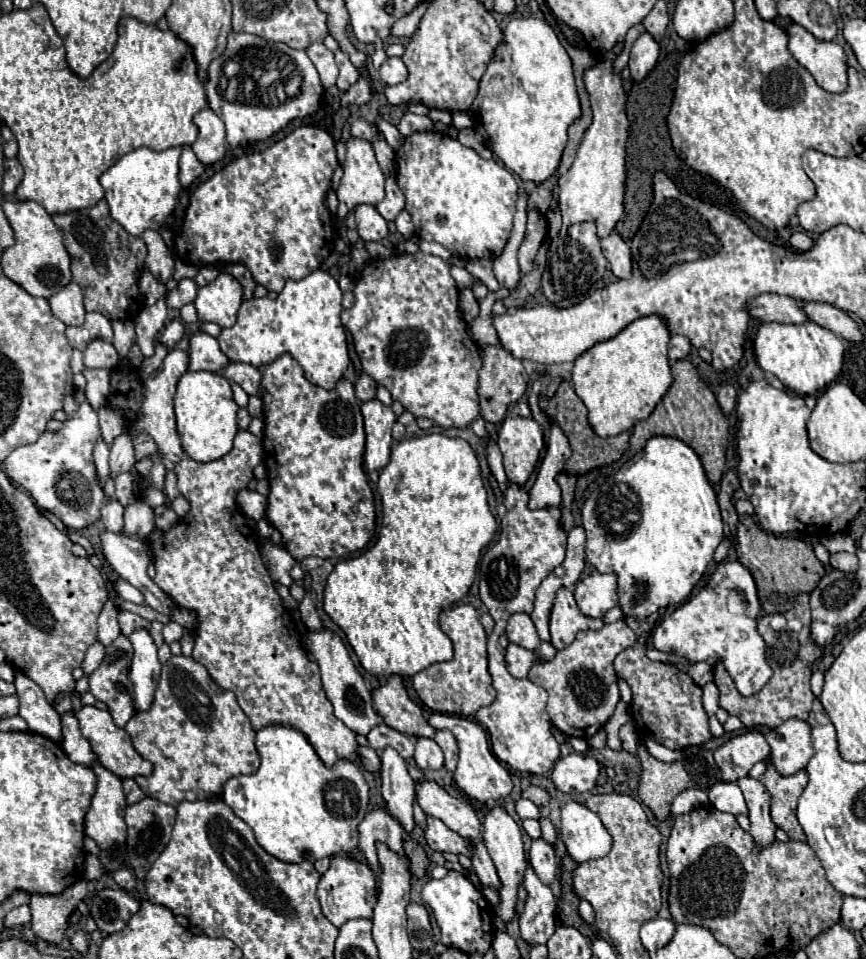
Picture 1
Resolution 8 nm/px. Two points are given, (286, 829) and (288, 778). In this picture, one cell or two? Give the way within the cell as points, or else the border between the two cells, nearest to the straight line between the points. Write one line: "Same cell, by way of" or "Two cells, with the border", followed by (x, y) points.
Same cell, by way of (289, 829)

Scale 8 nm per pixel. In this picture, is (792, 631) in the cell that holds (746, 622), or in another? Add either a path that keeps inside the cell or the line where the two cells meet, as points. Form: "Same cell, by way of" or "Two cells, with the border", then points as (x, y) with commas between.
Two cells, with the border (767, 682), (771, 679), (773, 670), (771, 670), (766, 659), (765, 639), (757, 630), (757, 620), (762, 614)

